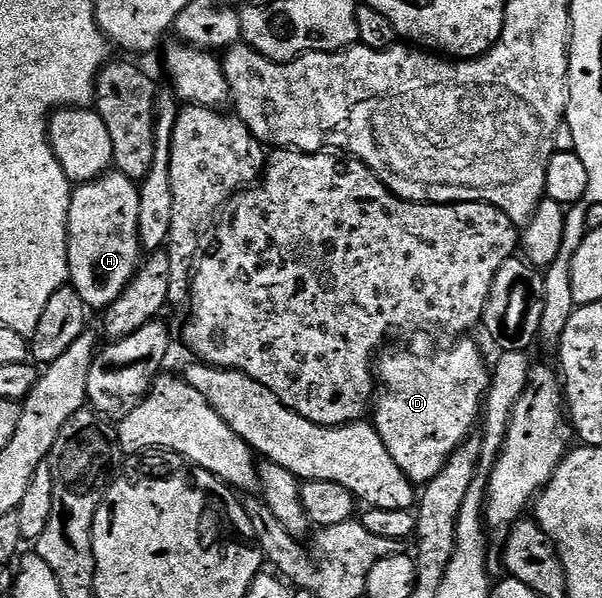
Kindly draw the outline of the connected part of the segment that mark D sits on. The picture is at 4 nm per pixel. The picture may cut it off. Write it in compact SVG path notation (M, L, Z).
M459 339L456 345L435 353L432 357L414 357L411 353L378 354L373 365L373 377L377 382L377 396L373 401L373 424L379 433L381 443L385 443L385 451L401 467L401 471L411 480L412 486L423 487L434 479L445 467L450 456L467 437L472 435L484 408L488 385L491 381L489 361L471 341Z

